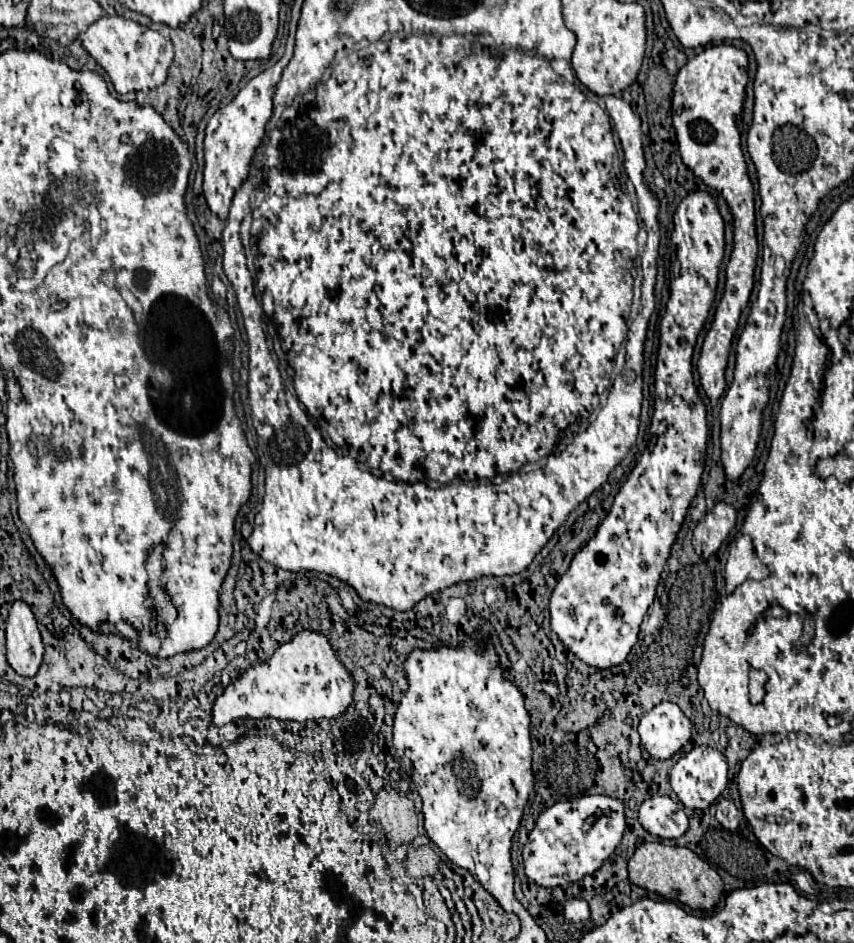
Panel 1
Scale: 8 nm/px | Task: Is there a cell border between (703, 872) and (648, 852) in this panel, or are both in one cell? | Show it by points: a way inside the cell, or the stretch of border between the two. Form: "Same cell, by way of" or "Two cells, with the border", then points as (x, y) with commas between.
Same cell, by way of (699, 867)

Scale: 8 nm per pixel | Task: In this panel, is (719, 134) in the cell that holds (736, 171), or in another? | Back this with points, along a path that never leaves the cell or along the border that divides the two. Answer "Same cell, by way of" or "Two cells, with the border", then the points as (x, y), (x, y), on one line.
Same cell, by way of (734, 151)

